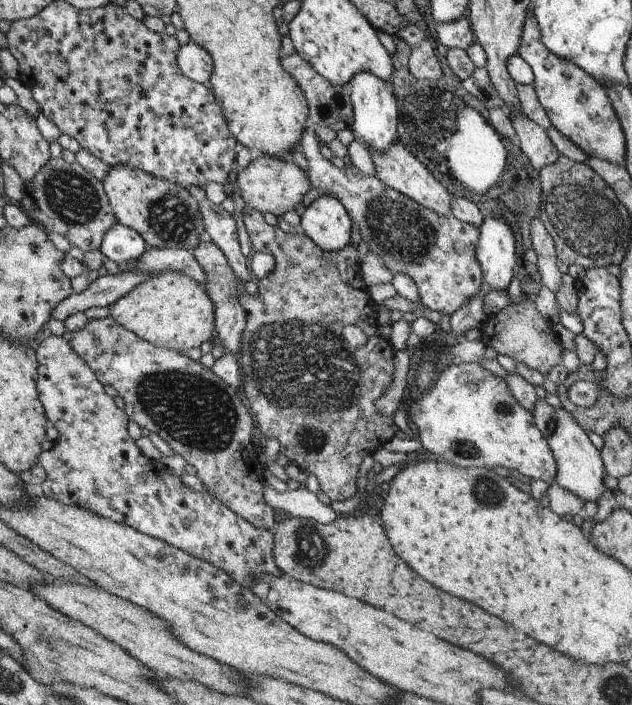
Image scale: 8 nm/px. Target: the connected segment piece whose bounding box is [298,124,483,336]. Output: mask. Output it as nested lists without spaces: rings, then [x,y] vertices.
[[[307,124],[298,147],[307,160],[310,188],[325,190],[325,194],[341,202],[350,222],[358,226],[360,238],[366,242],[369,252],[377,253],[391,273],[407,273],[416,286],[421,304],[443,314],[440,329],[449,336],[450,314],[479,291],[483,282],[475,258],[478,228],[457,220],[452,214],[436,216],[432,210],[421,207],[373,175],[358,177],[350,170],[345,172],[333,166],[320,155],[318,146],[314,126]]]

